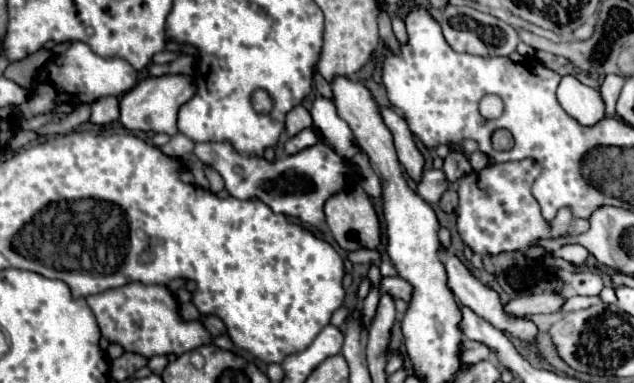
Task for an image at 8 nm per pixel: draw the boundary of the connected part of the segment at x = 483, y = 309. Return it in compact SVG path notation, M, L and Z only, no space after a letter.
M441 245L439 253L441 253L441 257L443 257L443 265L445 265L445 273L447 273L447 287L451 289L451 293L455 295L455 299L457 299L461 305L473 309L477 315L481 315L483 319L487 319L491 325L495 325L497 329L501 329L501 331L505 331L505 333L515 335L517 339L533 339L533 337L535 337L537 327L535 327L531 321L527 321L527 319L511 319L511 317L503 311L503 305L501 305L501 301L499 301L499 295L497 295L491 287L487 287L487 285L483 285L481 281L477 281L477 279L469 273L469 269L467 269L449 249L445 249L445 247Z

